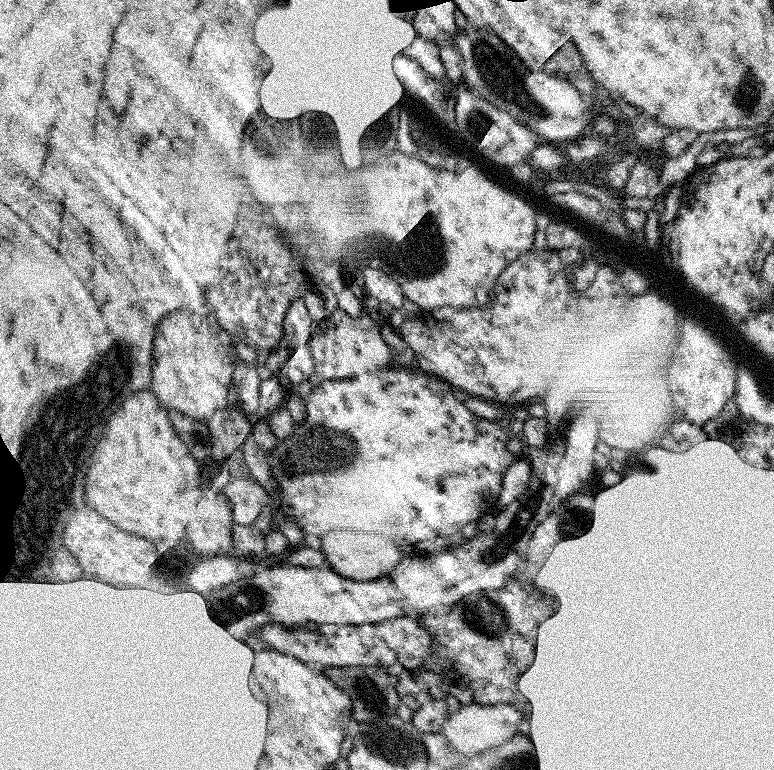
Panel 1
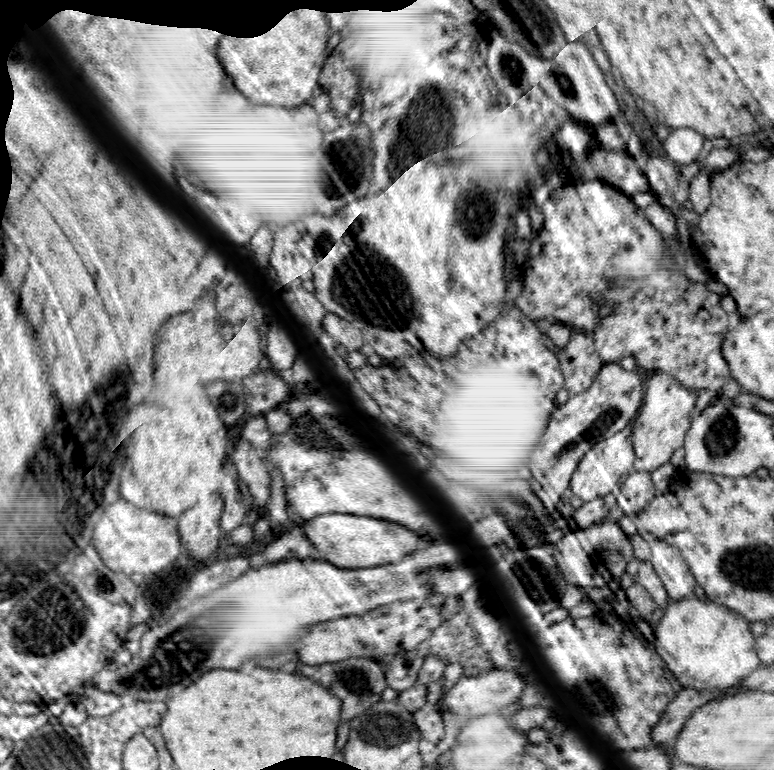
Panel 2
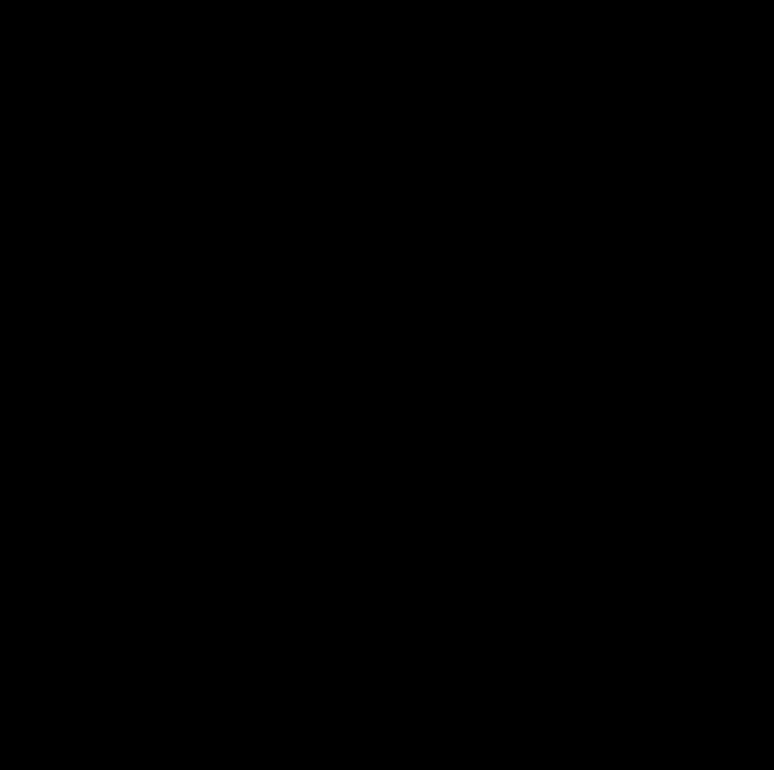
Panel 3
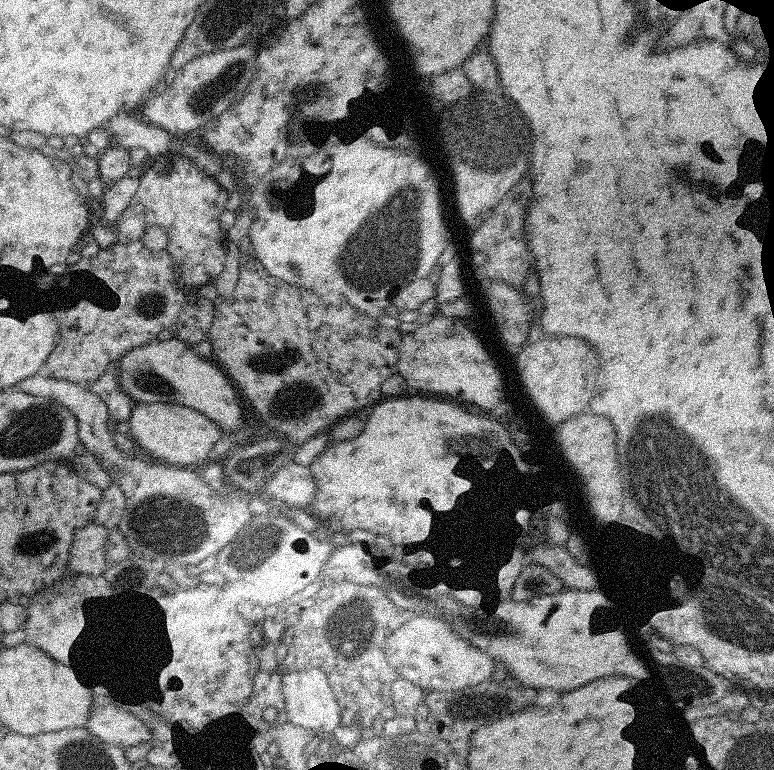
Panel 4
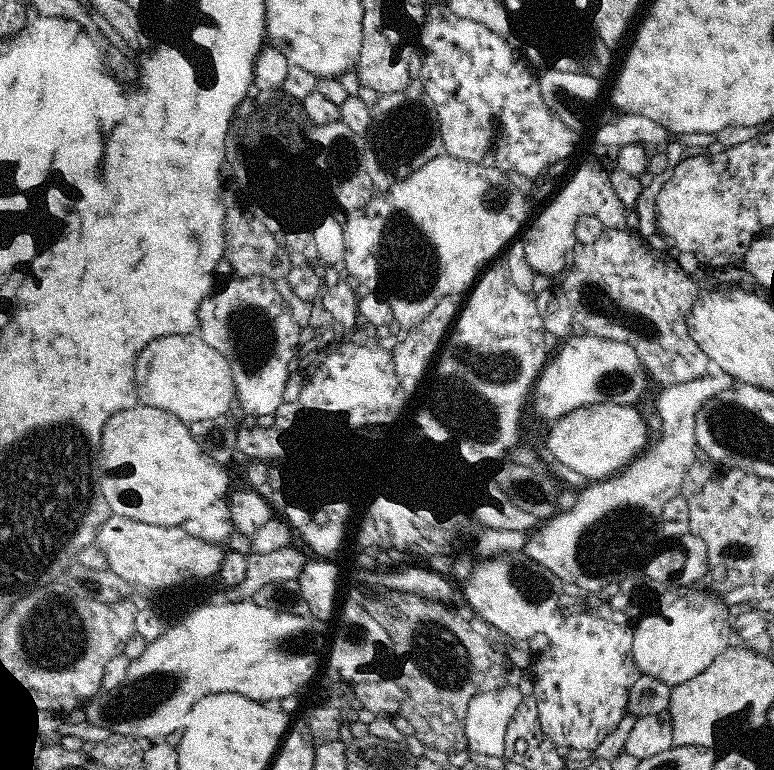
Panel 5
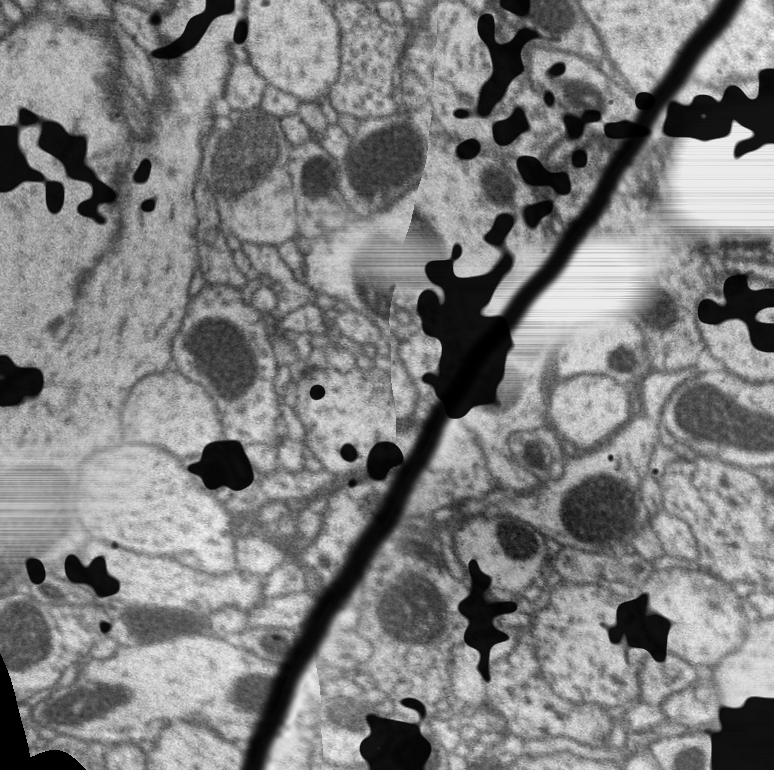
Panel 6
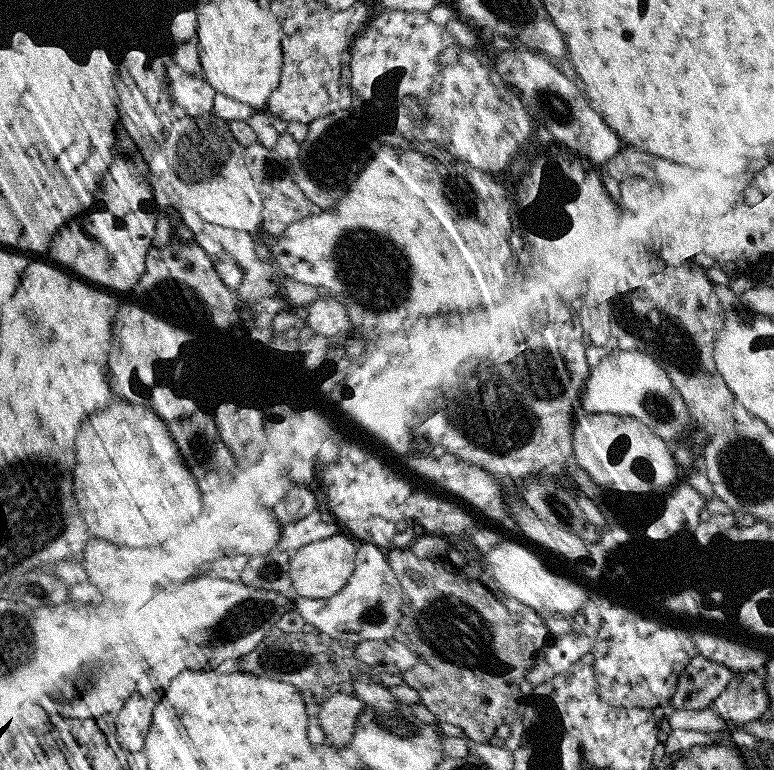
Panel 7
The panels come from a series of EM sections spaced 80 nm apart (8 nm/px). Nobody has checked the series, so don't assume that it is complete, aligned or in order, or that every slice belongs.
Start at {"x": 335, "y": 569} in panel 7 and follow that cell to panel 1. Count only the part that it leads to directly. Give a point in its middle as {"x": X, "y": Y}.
{"x": 361, "y": 557}

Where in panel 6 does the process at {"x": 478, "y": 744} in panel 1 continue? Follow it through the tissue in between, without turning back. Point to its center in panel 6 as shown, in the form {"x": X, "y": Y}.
{"x": 470, "y": 660}

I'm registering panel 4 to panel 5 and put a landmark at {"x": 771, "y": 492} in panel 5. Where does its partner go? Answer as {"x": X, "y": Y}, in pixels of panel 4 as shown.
{"x": 16, "y": 486}

